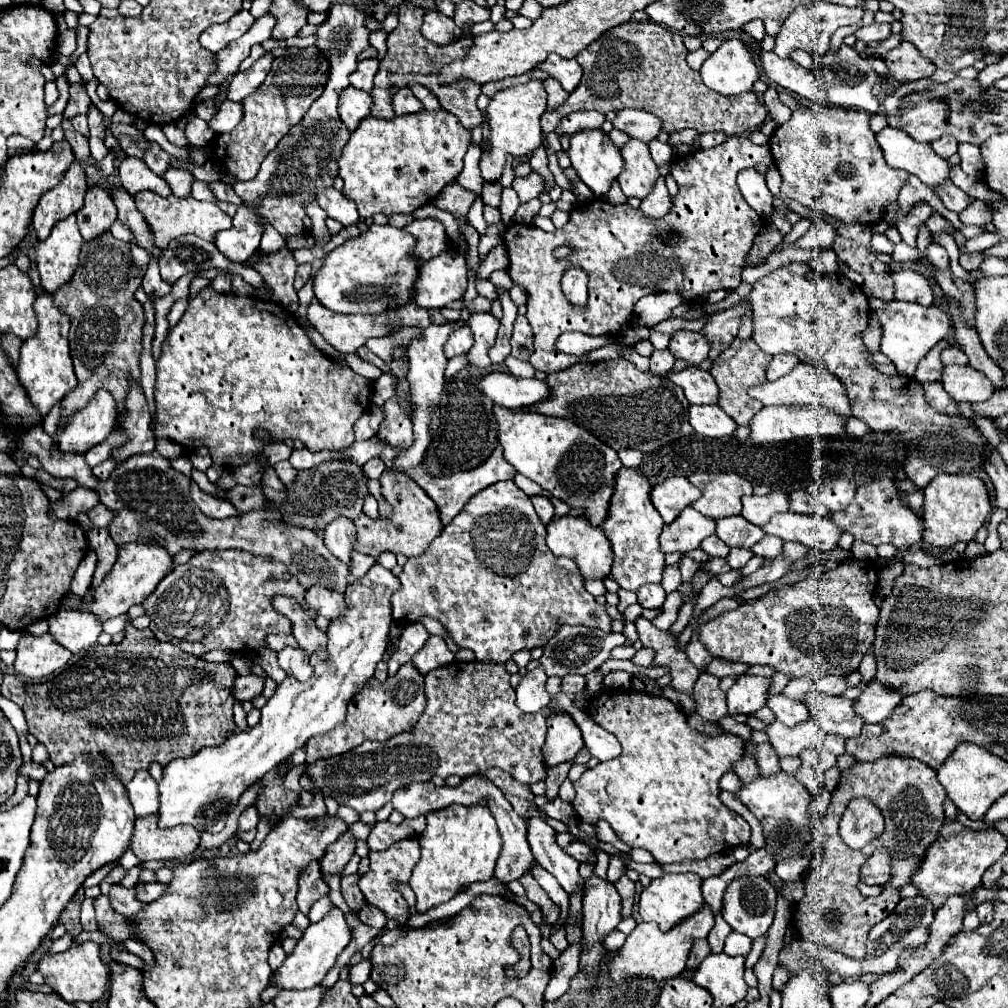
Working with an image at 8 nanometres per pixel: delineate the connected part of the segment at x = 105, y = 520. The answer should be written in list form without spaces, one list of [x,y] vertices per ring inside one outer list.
[[[101,503],[97,507],[93,507],[87,515],[89,515],[89,519],[93,521],[95,527],[109,527],[111,525],[111,509],[103,507]]]

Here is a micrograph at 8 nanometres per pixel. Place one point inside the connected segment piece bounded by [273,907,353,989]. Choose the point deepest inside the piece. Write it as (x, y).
(315, 955)

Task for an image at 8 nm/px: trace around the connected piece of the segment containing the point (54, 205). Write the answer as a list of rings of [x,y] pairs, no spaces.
[[[71,163],[63,181],[57,187],[53,187],[51,191],[43,193],[35,207],[33,229],[39,237],[39,241],[49,237],[49,233],[57,221],[77,213],[83,207],[85,193],[87,193],[87,181],[85,181],[83,167],[77,163]]]

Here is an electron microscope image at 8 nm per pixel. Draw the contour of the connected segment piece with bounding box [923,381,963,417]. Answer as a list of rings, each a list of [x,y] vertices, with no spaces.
[[[927,381],[927,383],[923,383],[923,391],[925,391],[927,403],[935,411],[939,411],[943,415],[951,415],[951,417],[963,417],[959,407],[957,407],[957,403],[955,403],[955,399],[951,399],[947,395],[947,391],[943,389],[943,385],[939,381]]]

